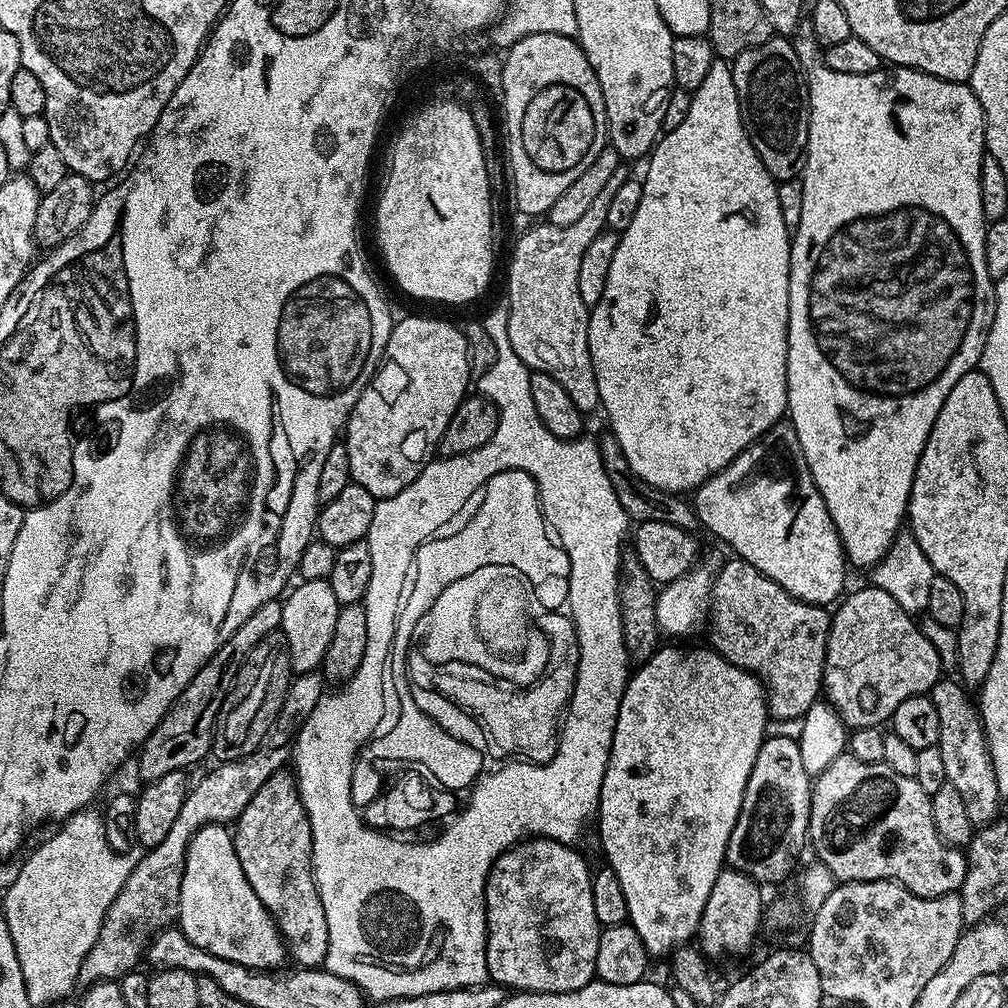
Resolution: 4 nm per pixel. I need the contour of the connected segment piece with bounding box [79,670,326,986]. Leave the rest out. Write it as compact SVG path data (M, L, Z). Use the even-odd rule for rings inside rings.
M323 671L293 675L282 702L282 710L278 710L270 730L266 730L266 738L262 738L257 748L237 760L217 763L217 768L210 769L197 784L195 781L189 787L188 797L182 802L182 810L178 810L178 818L174 818L174 826L170 826L166 838L162 838L158 846L147 849L141 855L138 866L134 866L130 878L126 878L126 886L118 890L118 898L114 898L109 906L100 931L100 941L92 947L90 954L86 954L80 967L81 985L99 984L101 980L119 981L120 977L133 971L139 965L136 963L142 960L146 948L144 924L151 930L159 930L177 923L184 859L194 834L198 834L198 830L208 824L231 825L242 814L242 810L246 810L250 798L254 798L254 794L262 790L262 786L274 773L285 767L287 760L289 763L290 749L295 745L304 720L314 714L314 706L318 706L325 694Z

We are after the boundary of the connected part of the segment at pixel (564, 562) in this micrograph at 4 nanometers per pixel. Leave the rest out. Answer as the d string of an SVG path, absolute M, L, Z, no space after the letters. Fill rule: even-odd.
M497 478L489 482L484 487L478 510L465 528L449 536L437 535L416 551L414 590L408 599L411 604L436 600L450 586L448 580L456 580L456 576L464 578L464 572L472 573L476 564L490 565L495 560L500 560L500 564L520 564L529 578L560 576L560 572L570 574L570 558L556 543L544 520L538 486L527 478L512 479L516 478Z

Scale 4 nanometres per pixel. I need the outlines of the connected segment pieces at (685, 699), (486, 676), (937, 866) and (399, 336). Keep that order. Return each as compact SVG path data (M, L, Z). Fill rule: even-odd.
M660 646L656 652L635 669L628 677L628 685L624 687L622 702L618 710L618 722L614 726L614 738L610 746L610 758L606 766L606 774L602 778L600 791L600 844L604 847L607 867L618 874L618 883L622 886L622 898L626 898L628 911L627 923L642 938L642 946L649 957L667 957L677 948L687 945L688 940L697 935L702 918L702 910L706 910L706 898L710 898L710 890L714 890L714 878L718 878L720 869L725 867L730 830L738 820L738 810L742 806L742 794L746 790L746 782L750 778L750 770L754 768L754 758L758 758L758 750L766 739L764 731L770 719L768 701L764 686L760 679L745 668L731 664L726 657L711 647L705 648L665 648Z
M468 660L468 674L466 670L456 670L452 676L424 676L422 684L406 684L407 695L417 704L418 710L424 711L431 716L434 723L444 731L448 731L456 739L462 742L468 741L468 717L476 724L480 736L482 736L482 749L489 757L503 756L509 758L516 750L522 762L533 764L548 764L550 758L554 758L556 747L560 741L560 729L562 727L562 717L572 698L572 687L570 680L558 674L552 682L537 682L536 680L514 680L514 676L498 676L492 672L488 666L482 666L478 662ZM534 682L533 688L514 688L514 684L530 684Z
M845 754L834 758L826 770L822 770L820 776L815 777L812 786L812 805L810 806L810 818L808 819L808 840L810 848L816 851L815 859L825 864L827 870L837 882L853 884L854 882L866 882L867 880L894 880L903 888L910 889L914 894L934 898L935 896L947 896L955 893L962 886L966 876L966 866L968 865L967 855L959 848L950 848L941 840L938 830L934 826L934 814L932 813L932 797L918 786L915 776L897 774L890 770L890 766L885 763L875 764L874 762L864 762L851 754Z
M404 316L395 321L392 325L392 333L384 347L384 356L377 366L375 374L372 375L372 381L365 386L362 394L358 398L358 402L352 408L352 413L348 416L346 427L342 432L342 443L346 446L346 450L350 454L350 474L352 475L352 483L362 486L366 490L370 490L370 494L375 496L377 500L385 500L394 494L398 494L406 486L410 486L410 482L414 482L414 478L418 478L418 474L424 469L425 464L433 459L434 453L437 451L442 434L446 430L446 426L450 422L450 418L454 418L454 410L458 410L458 406L464 401L468 388L468 340L451 324L448 320L435 320L432 316Z

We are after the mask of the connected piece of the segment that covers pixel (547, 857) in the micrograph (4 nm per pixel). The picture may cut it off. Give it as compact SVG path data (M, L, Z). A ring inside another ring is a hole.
M543 838L521 840L501 852L486 882L486 966L491 983L516 992L573 992L596 976L602 925L594 914L593 873L571 844Z

